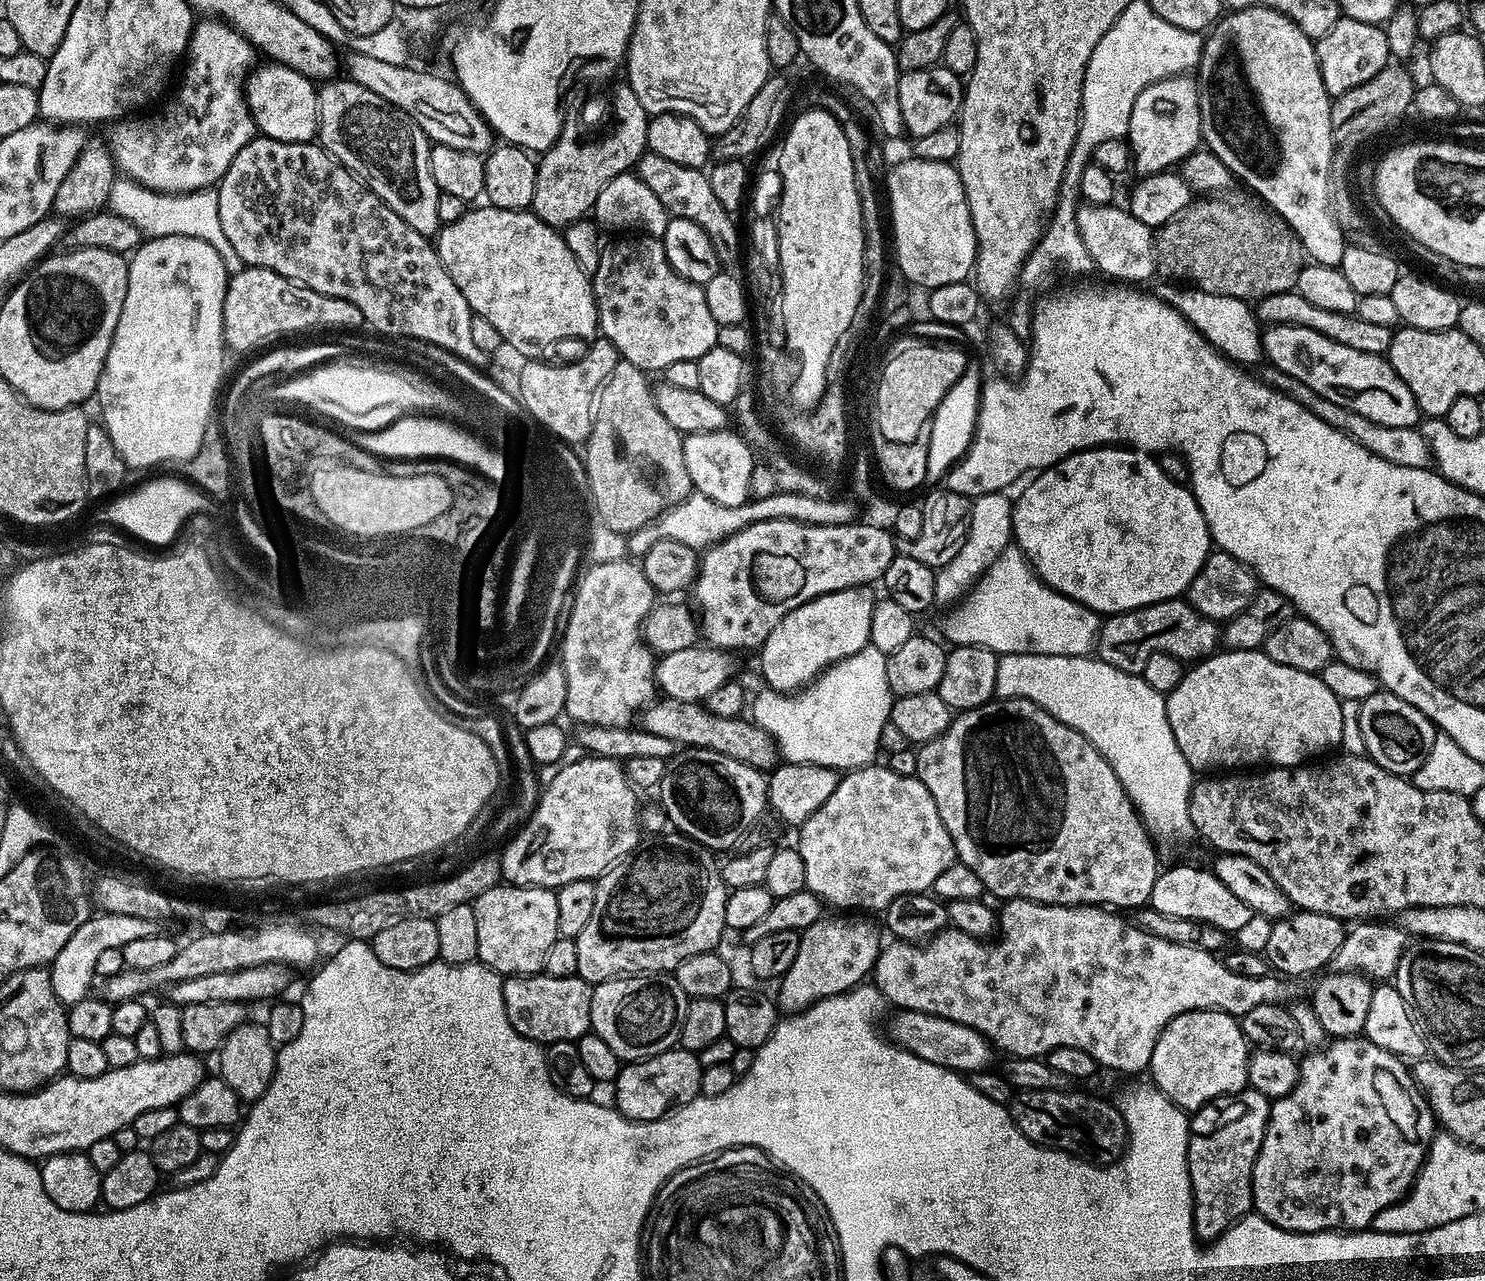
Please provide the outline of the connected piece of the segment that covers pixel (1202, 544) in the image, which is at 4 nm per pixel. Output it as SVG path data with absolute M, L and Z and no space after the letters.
M1101 446L1083 452L1074 452L1065 460L1060 460L1052 467L1043 469L1037 481L1029 488L1023 489L1019 495L1021 496L1015 497L1012 509L1012 534L1020 551L1027 556L1028 563L1044 583L1049 584L1055 592L1069 596L1070 599L1086 605L1097 614L1129 612L1135 608L1145 608L1151 604L1157 604L1163 600L1175 600L1183 597L1190 584L1194 582L1196 575L1202 570L1208 553L1214 548L1208 523L1198 506L1196 497L1192 495L1191 487L1175 484L1151 455L1127 446Z

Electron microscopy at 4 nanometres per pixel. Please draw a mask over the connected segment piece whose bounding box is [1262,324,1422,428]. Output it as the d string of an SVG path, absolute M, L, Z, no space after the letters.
M1273 324L1263 329L1262 335L1267 363L1298 378L1298 382L1322 394L1322 398L1330 398L1330 402L1338 402L1338 406L1346 406L1354 410L1354 414L1362 414L1362 418L1370 418L1370 422L1378 422L1382 426L1415 428L1421 423L1422 413L1414 394L1410 394L1410 386L1406 386L1402 378L1398 378L1398 374L1383 355L1375 356L1362 354L1362 350L1350 350L1350 346L1342 346L1318 334L1318 330L1296 328L1292 324Z

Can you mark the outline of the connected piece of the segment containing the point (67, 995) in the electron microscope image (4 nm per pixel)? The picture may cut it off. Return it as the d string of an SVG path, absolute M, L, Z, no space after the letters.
M100 912L95 915L89 915L82 922L82 926L78 926L78 930L70 934L66 946L58 950L58 954L50 965L54 994L65 1006L82 1002L82 998L90 995L91 988L88 987L91 986L92 980L97 979L96 967L102 950L124 948L126 942L135 942L137 938L150 938L158 932L158 925L154 922L146 922L146 918L133 918L127 914L110 914L109 912Z

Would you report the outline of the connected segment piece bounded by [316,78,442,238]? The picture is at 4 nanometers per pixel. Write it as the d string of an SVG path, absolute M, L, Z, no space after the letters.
M333 78L319 85L316 126L320 147L378 194L418 234L430 238L439 231L438 198L442 193L430 173L430 141L410 114L386 102L386 98L378 98L366 86L358 86L358 82Z

